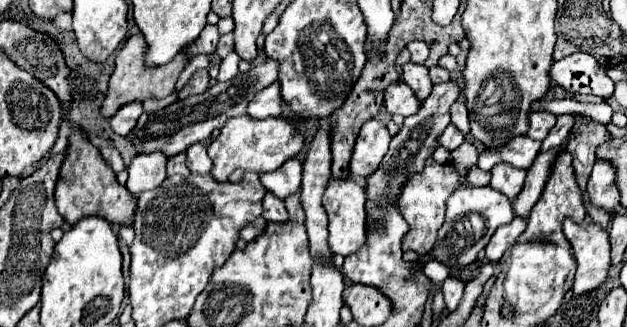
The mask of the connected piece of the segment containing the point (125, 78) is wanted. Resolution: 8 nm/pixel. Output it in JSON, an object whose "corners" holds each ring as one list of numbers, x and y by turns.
{"corners":[[137,33,137,35,131,35,127,39,127,43,117,51,117,57,115,57,115,69,113,69,113,75,109,79,109,87,107,87,107,97,101,105,101,115,105,119,111,119,123,105,131,103,131,101,145,101,145,99,163,99,167,97,169,93,175,91,175,83,177,83,177,77,179,73,183,71,183,67,187,65,187,57,185,53,179,53,171,63,167,65,161,65,161,67,155,67,155,69,147,69,143,65,143,55,145,55,145,41,143,41,143,35]]}

